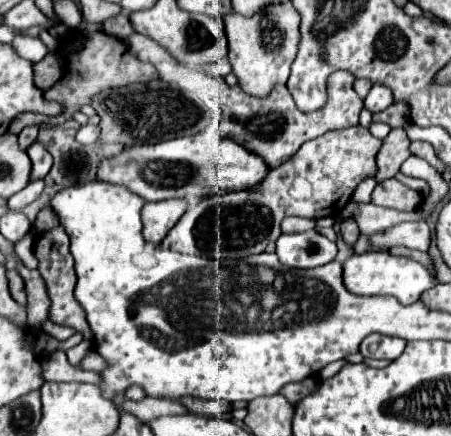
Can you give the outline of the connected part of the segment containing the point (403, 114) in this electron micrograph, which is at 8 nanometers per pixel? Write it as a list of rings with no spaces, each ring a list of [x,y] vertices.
[[[394,102],[384,112],[378,112],[374,116],[374,122],[386,122],[392,128],[394,126],[404,126],[406,120],[408,120],[408,104],[406,102]]]

